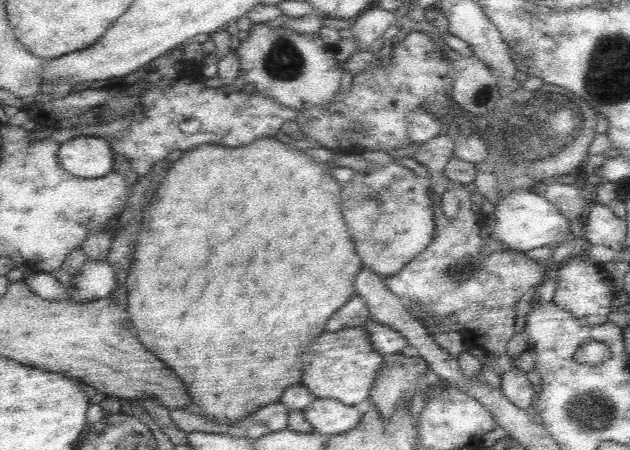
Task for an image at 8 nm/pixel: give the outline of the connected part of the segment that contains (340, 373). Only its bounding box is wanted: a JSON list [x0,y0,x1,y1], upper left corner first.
[303,327,383,408]

